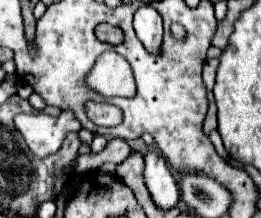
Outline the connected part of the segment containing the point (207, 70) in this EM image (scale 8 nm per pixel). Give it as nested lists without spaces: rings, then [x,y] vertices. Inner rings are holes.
[[[209,58],[203,66],[203,80],[209,88],[209,94],[213,90],[213,82],[215,82],[215,74],[217,74],[217,66],[219,66],[219,58]]]

